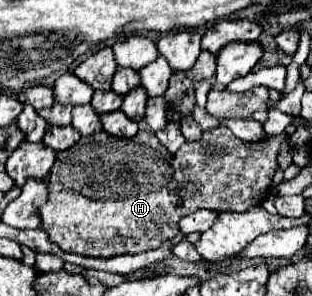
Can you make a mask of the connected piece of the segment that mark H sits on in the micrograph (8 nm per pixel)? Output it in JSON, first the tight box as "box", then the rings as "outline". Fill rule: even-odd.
{"box":[39,126,283,258],"outline":[[[219,126],[213,132],[203,132],[201,140],[185,142],[179,152],[169,154],[151,132],[139,132],[133,138],[113,138],[107,132],[83,136],[75,146],[59,152],[55,158],[49,174],[49,198],[39,208],[41,228],[61,250],[81,256],[111,258],[159,248],[163,242],[179,236],[181,218],[197,208],[223,206],[223,212],[247,212],[263,204],[279,168],[277,156],[281,140],[283,136],[245,144],[237,140],[229,128]]]}

